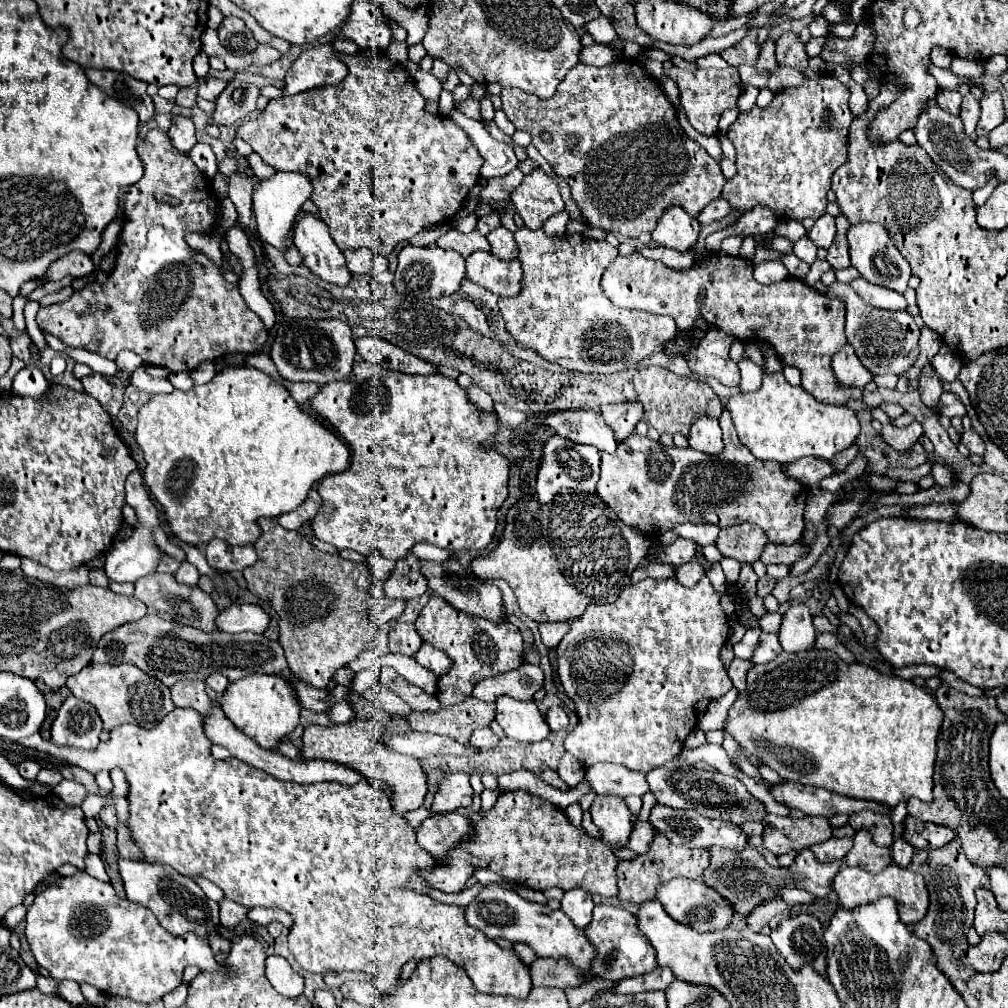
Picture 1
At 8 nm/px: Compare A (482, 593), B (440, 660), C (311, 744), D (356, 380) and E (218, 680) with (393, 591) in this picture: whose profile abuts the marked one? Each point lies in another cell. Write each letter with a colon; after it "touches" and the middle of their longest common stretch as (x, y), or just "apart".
A: touches (423, 574)
B: apart
C: apart
D: touches (402, 556)
E: apart

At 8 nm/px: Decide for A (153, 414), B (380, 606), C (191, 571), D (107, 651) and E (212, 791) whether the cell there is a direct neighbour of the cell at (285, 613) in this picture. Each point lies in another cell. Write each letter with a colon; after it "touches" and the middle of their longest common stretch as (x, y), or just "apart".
A: touches (259, 526)
B: touches (368, 616)
C: apart
D: touches (285, 656)
E: apart

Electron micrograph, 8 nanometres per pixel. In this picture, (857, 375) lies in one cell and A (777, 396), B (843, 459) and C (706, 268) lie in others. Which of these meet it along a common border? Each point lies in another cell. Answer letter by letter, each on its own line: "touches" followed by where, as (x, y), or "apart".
A: apart
B: apart
C: touches (836, 375)

